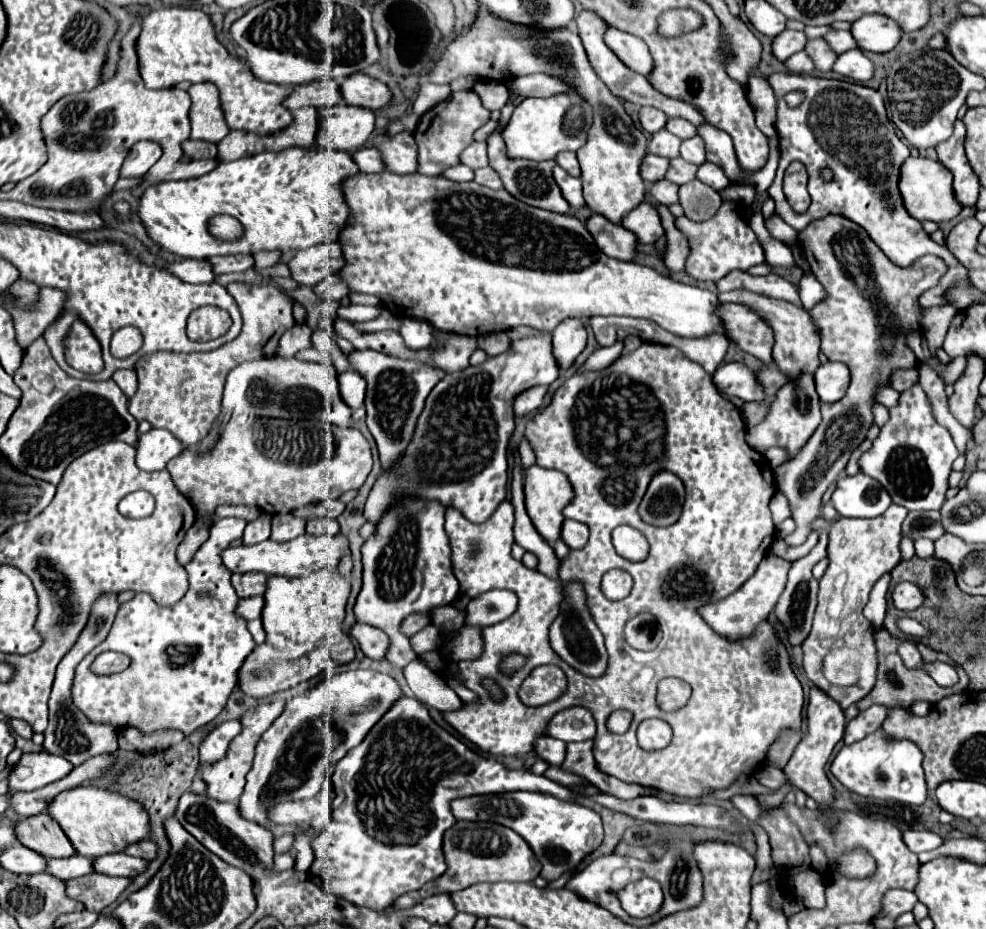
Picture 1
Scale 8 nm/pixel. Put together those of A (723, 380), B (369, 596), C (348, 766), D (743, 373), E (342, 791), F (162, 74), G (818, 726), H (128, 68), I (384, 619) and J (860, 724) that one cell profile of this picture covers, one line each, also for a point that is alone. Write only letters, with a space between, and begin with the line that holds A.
A D
B I
C E
F
G
H
J

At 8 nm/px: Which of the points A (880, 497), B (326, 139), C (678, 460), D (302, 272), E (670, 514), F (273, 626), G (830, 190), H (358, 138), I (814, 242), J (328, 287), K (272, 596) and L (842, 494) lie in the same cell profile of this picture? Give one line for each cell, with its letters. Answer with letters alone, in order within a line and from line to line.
A L
B H
C
D
E
F K
G
I
J

